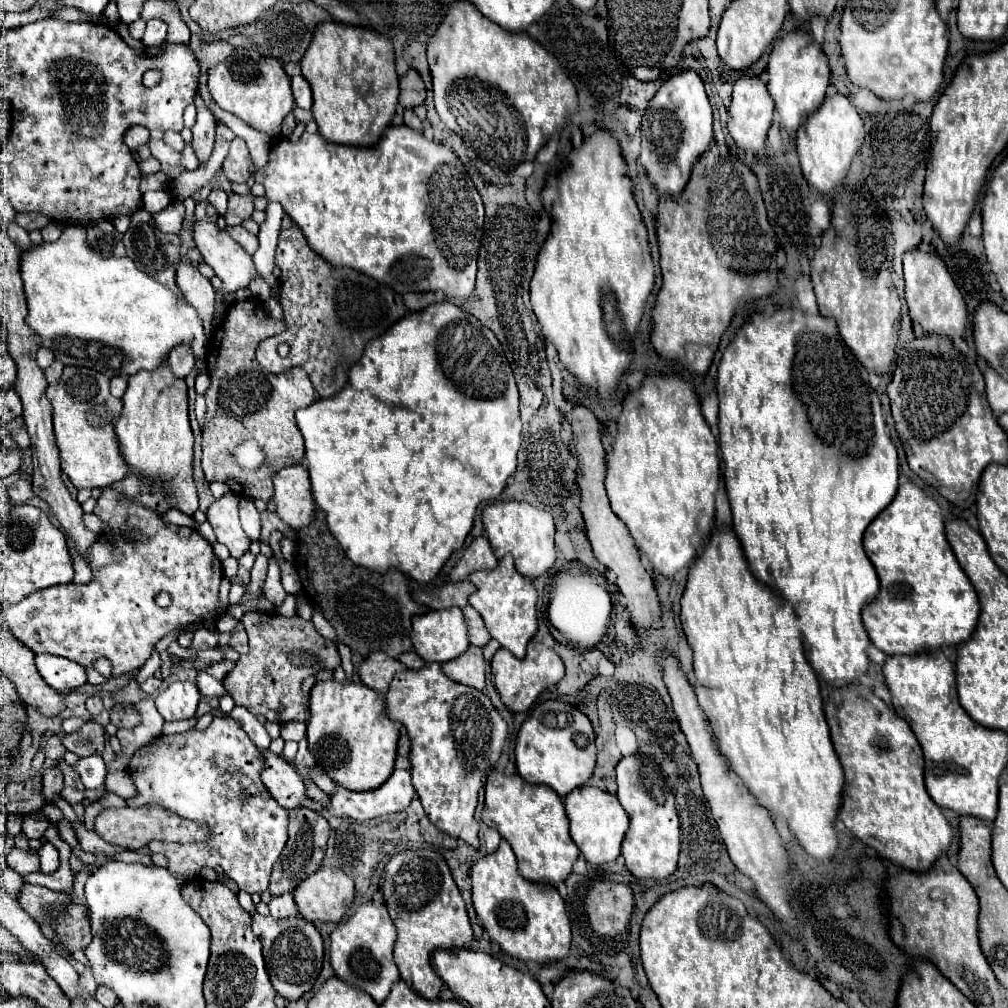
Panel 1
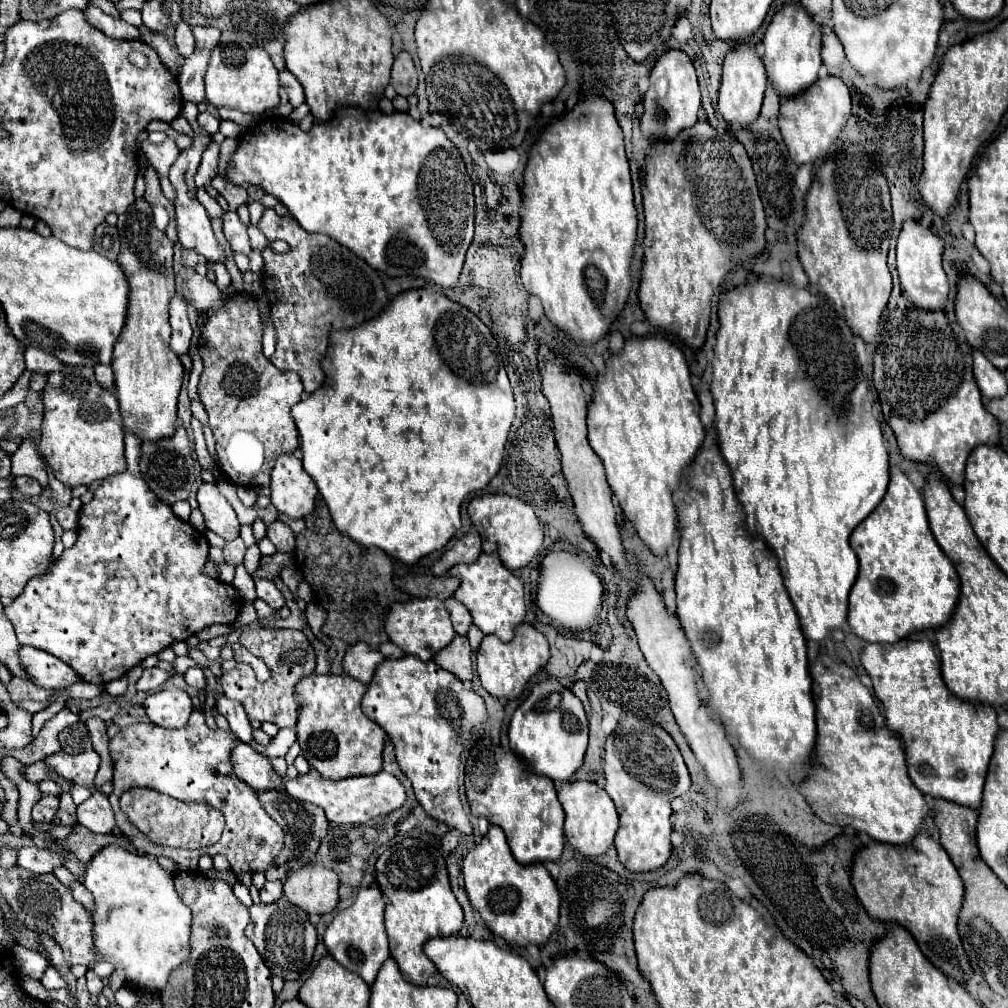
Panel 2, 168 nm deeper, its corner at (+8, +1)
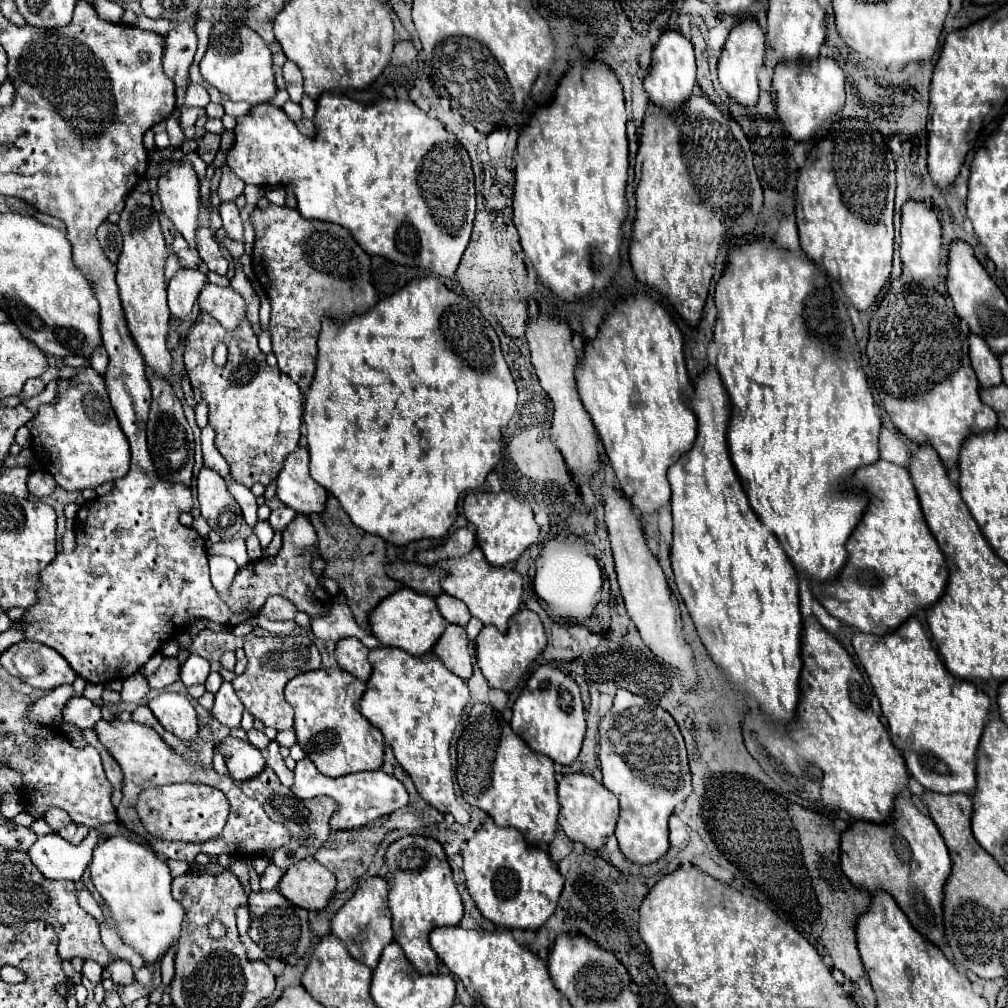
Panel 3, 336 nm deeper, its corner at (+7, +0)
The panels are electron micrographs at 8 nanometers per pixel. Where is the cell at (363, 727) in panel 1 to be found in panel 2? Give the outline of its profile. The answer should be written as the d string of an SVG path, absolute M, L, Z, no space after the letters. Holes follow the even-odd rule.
M349 675L303 677L295 687L295 699L301 705L297 721L297 741L301 755L325 779L347 779L375 775L381 771L381 753L387 733L361 711L361 697L367 687Z

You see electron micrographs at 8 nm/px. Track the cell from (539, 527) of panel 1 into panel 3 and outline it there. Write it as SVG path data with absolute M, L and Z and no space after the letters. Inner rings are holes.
M468 492L464 498L464 514L476 526L476 540L492 566L506 566L538 540L538 524L528 504L518 502L508 492Z

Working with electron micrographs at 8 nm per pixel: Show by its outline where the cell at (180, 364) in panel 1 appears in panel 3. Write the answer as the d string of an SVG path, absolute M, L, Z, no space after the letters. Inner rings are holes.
M180 268L168 282L168 306L172 316L178 316L184 322L206 282L206 274L198 268Z

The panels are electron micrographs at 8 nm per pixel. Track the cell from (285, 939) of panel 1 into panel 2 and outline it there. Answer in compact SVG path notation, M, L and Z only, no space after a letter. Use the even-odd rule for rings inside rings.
M279 899L277 903L271 905L263 905L263 903L253 905L249 911L251 911L251 923L245 929L245 935L253 941L265 965L271 969L273 975L285 981L299 979L301 973L309 967L317 945L317 931L309 923L307 913L285 899Z

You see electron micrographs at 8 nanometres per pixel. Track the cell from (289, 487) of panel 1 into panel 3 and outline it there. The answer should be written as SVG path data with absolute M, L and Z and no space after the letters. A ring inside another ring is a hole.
M298 448L292 452L280 474L278 474L278 498L294 508L298 514L314 514L322 512L328 500L328 492L324 486L316 484L308 472L310 456L306 448Z

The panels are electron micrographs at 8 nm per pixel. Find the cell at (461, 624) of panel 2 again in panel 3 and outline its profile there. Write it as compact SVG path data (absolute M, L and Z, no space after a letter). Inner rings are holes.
M440 594L436 598L436 604L438 604L438 610L440 614L446 618L446 622L454 622L454 624L460 624L460 626L466 626L468 620L470 620L470 612L466 610L466 606L454 598L454 596L448 596L448 594Z

